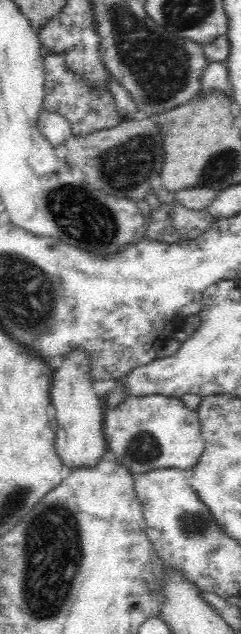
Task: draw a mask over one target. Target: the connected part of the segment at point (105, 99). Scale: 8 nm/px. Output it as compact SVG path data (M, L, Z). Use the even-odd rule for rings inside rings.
M50 53L43 58L45 70L45 97L42 108L48 112L61 114L70 124L72 134L82 135L116 126L122 121L114 105L114 97L109 89L93 88L79 74L68 70L61 54Z

